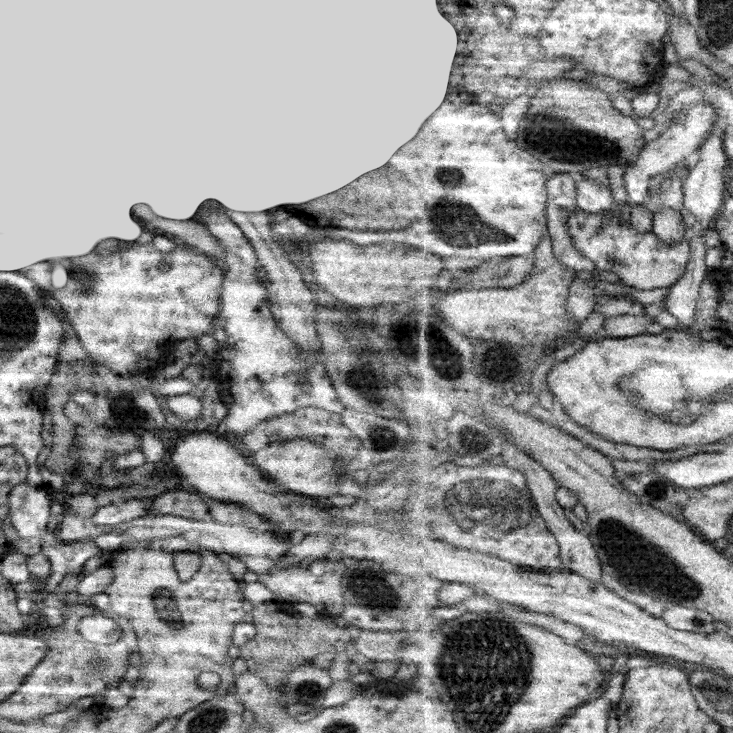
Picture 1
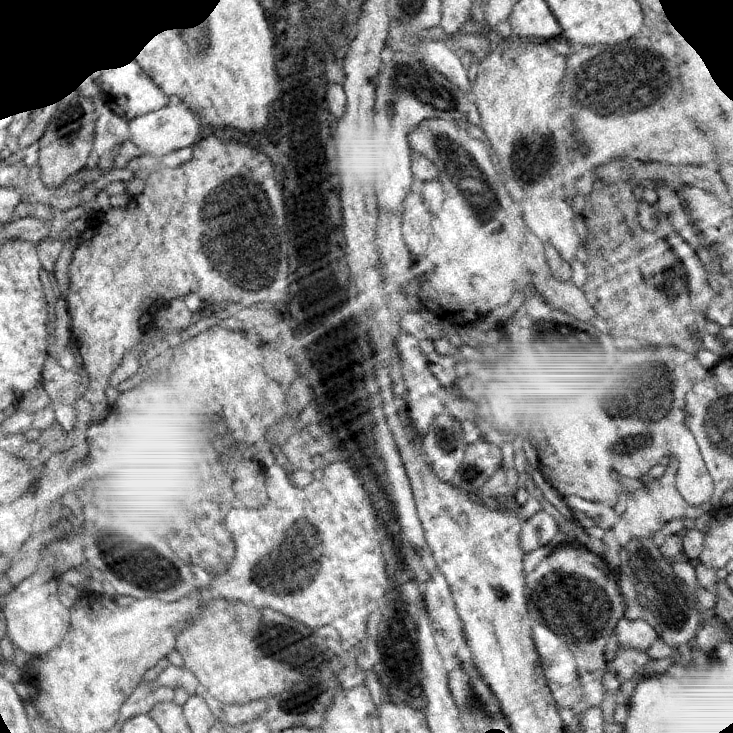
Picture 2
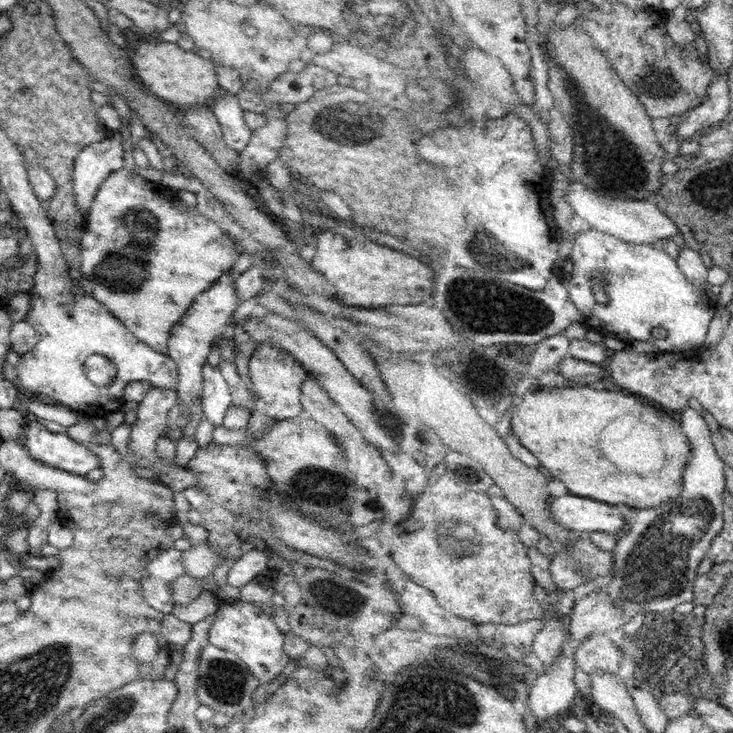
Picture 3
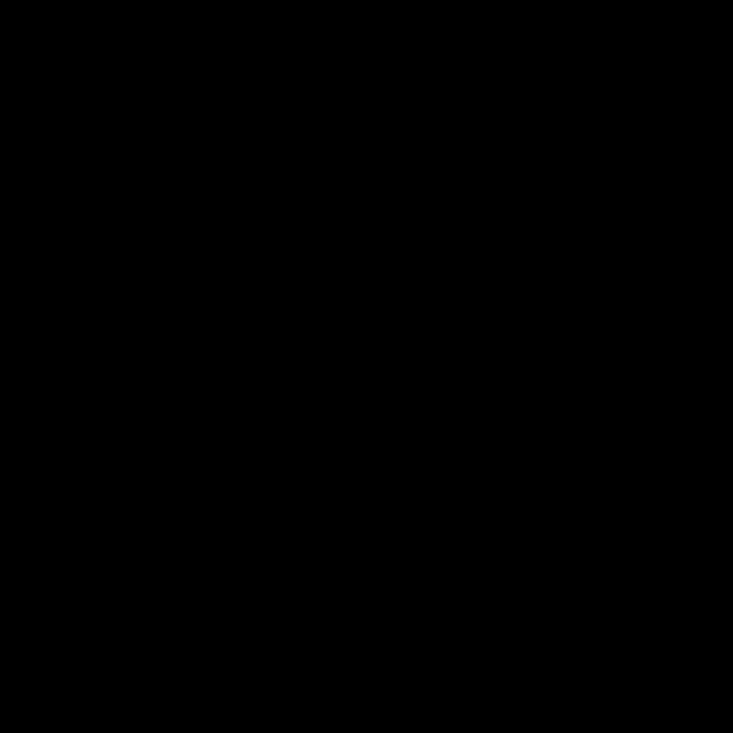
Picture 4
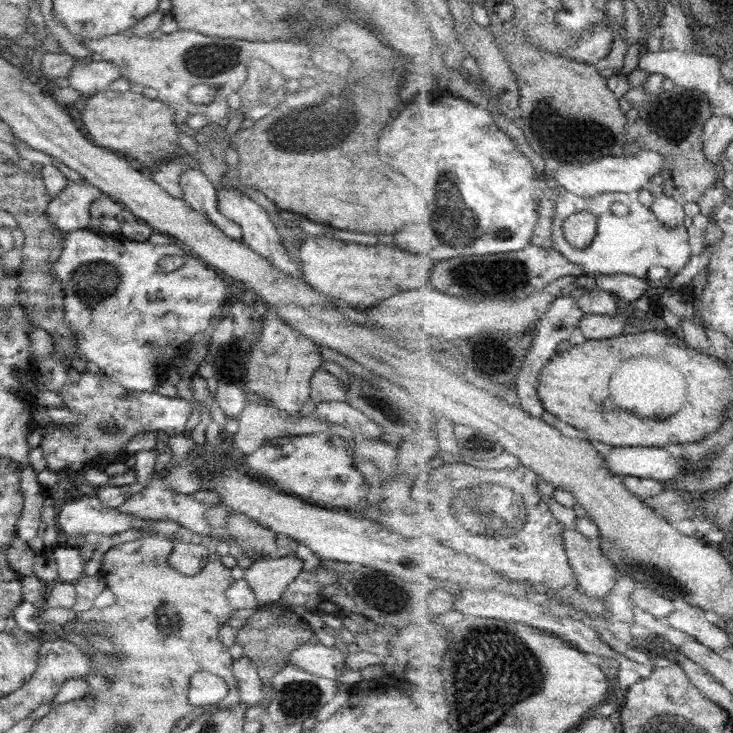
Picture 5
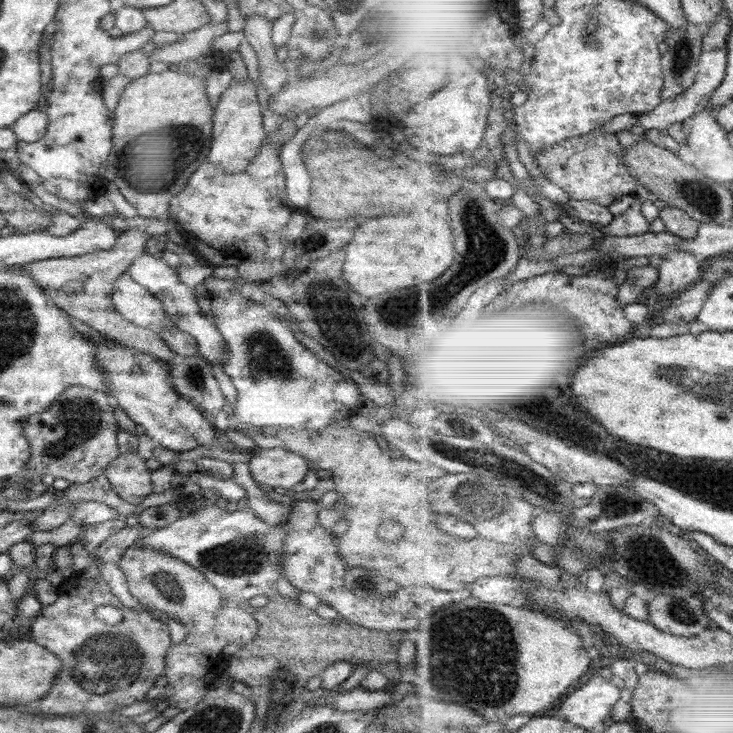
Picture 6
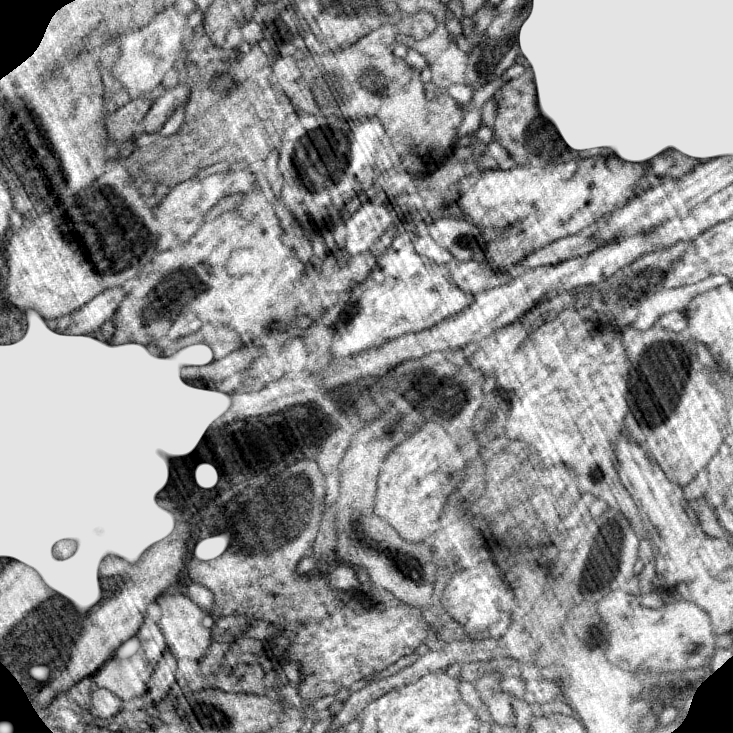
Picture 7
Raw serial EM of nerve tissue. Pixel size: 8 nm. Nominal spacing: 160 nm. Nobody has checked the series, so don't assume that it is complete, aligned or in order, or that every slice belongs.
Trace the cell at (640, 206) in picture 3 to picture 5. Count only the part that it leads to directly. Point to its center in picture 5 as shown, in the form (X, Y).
(630, 175)

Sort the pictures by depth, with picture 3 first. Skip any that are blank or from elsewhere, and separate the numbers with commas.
3, 5, 1, 6, 7, 2

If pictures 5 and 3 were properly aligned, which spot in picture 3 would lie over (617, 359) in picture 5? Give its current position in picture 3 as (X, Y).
(613, 413)

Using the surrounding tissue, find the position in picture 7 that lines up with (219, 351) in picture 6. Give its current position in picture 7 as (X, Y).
(485, 277)

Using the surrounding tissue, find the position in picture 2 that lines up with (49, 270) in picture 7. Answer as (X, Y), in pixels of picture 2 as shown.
(525, 75)

